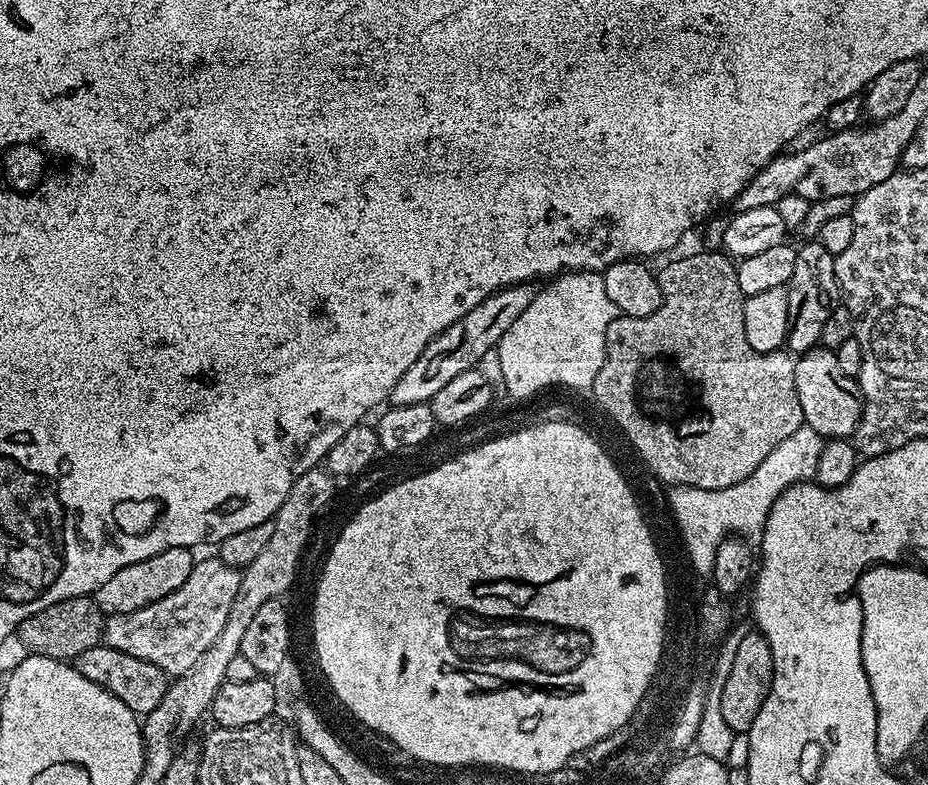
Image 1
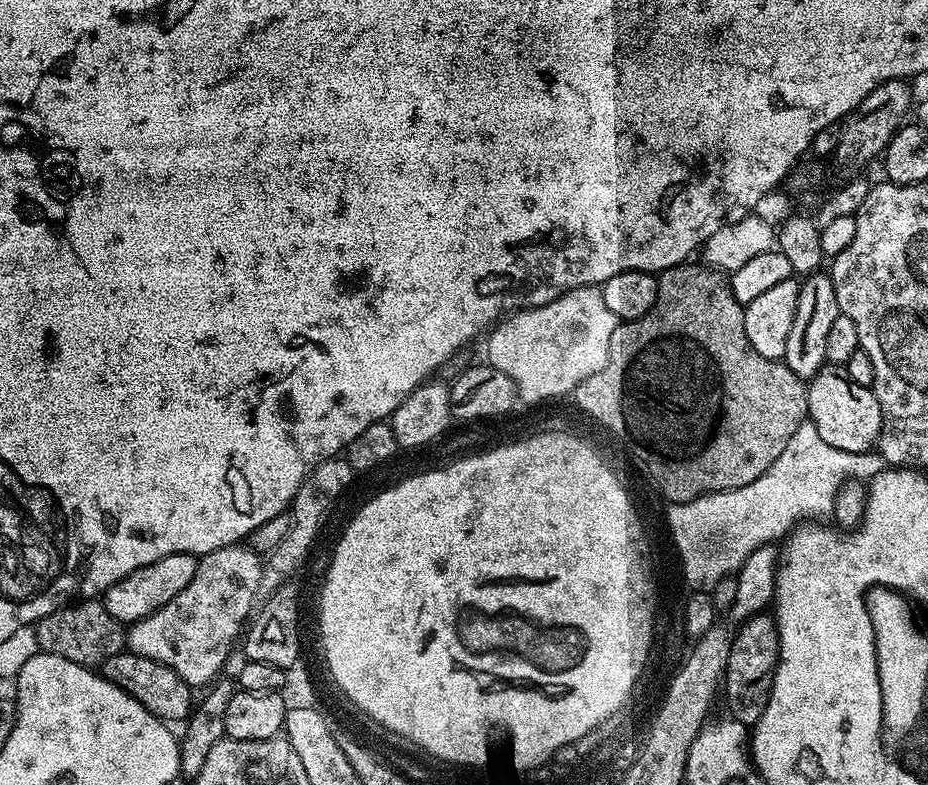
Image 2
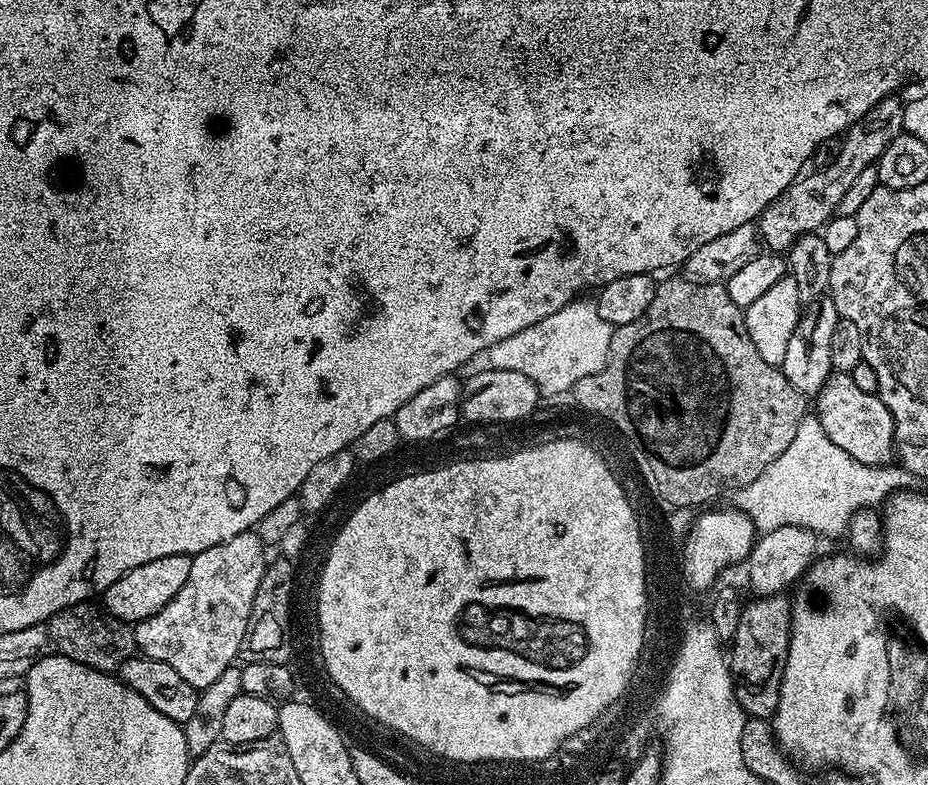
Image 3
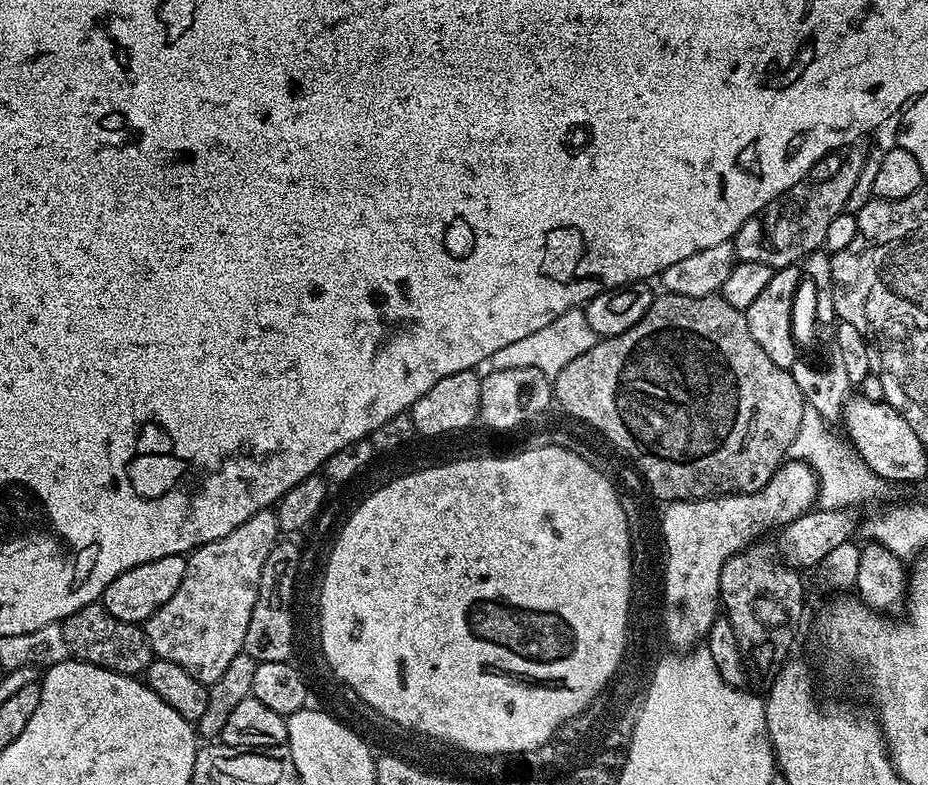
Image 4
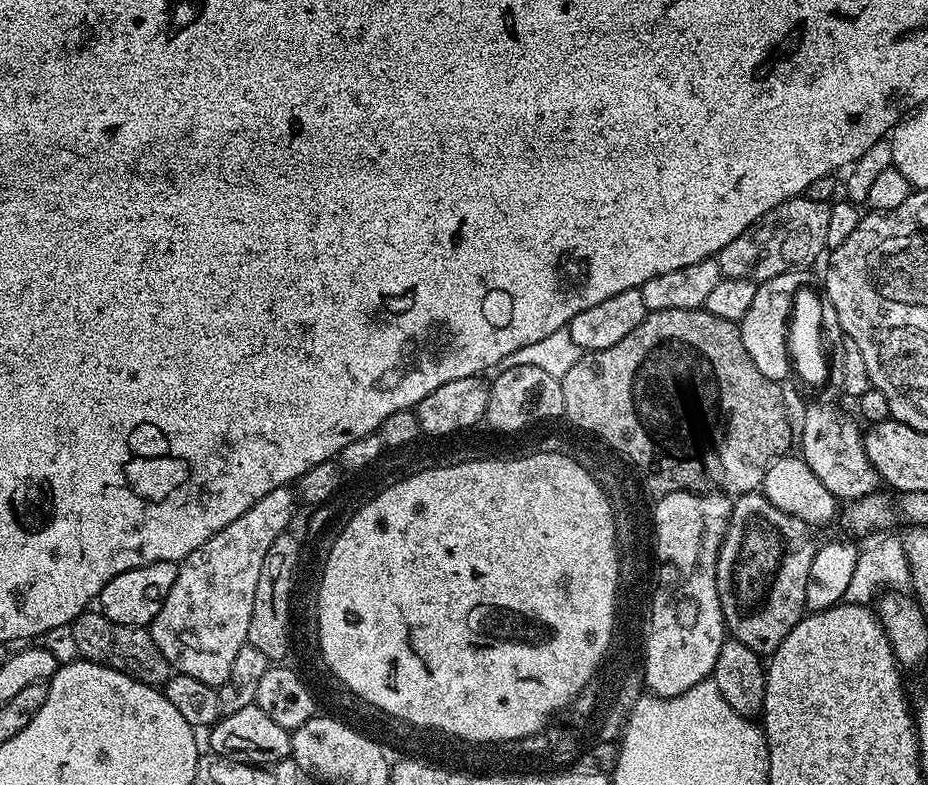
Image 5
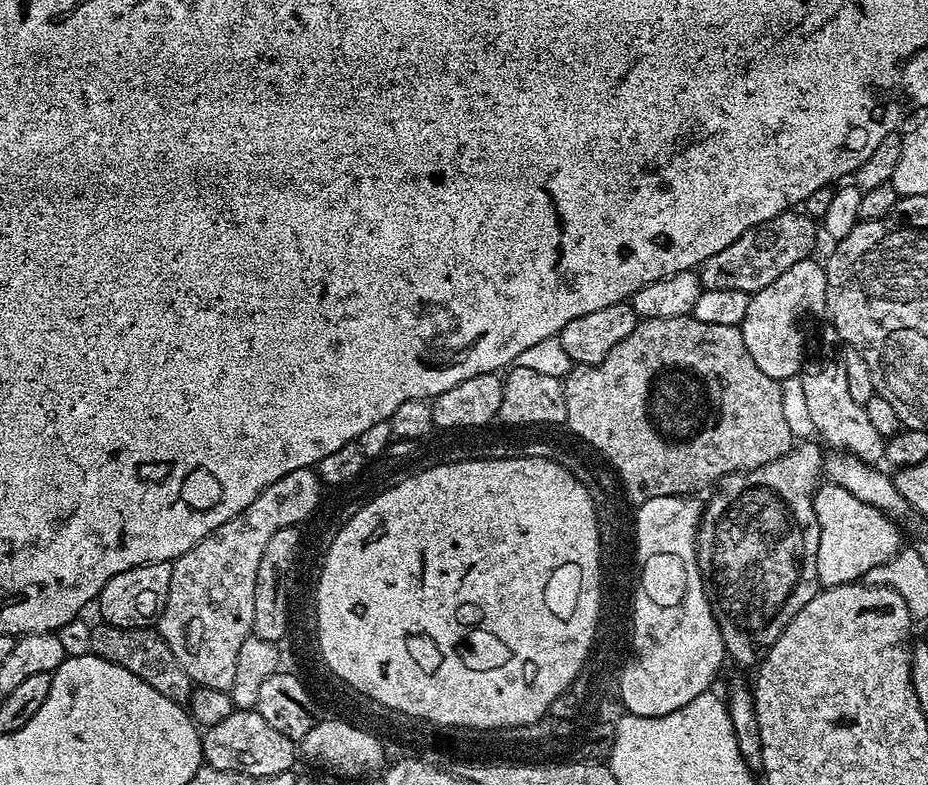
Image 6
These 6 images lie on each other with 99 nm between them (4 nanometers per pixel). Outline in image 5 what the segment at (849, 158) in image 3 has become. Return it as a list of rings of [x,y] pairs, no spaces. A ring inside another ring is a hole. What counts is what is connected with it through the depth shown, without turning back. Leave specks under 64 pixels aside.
[[[805,194],[790,198],[774,210],[767,212],[751,228],[747,228],[734,242],[730,242],[718,254],[725,277],[734,280],[763,282],[783,272],[804,270],[828,248],[826,229],[829,227],[831,210],[827,203],[812,201]]]

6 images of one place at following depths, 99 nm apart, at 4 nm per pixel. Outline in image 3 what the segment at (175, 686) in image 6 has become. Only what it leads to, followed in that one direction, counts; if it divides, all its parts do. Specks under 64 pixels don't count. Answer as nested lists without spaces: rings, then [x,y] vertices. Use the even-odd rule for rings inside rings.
[[[85,602],[72,604],[69,608],[58,610],[46,621],[51,647],[57,653],[87,668],[99,672],[115,673],[137,651],[136,633],[127,620],[114,618],[103,607]]]

